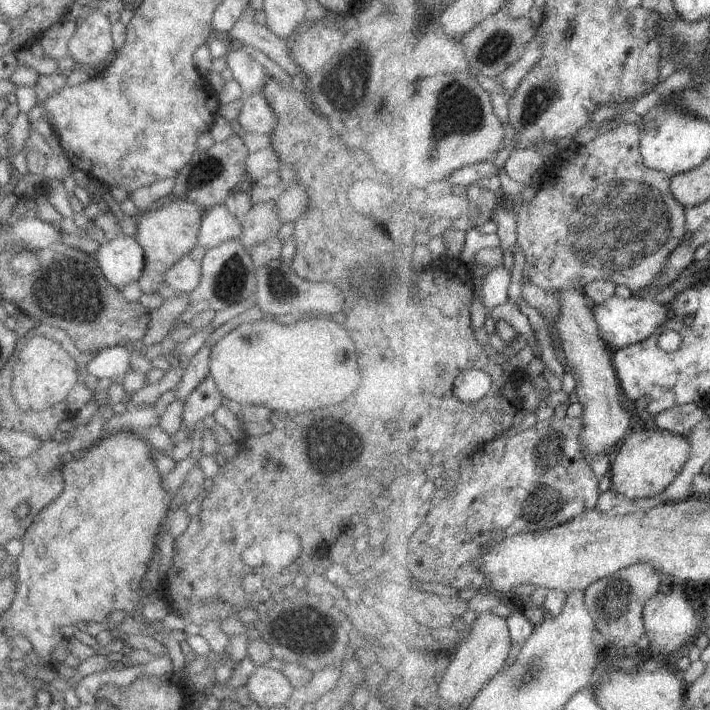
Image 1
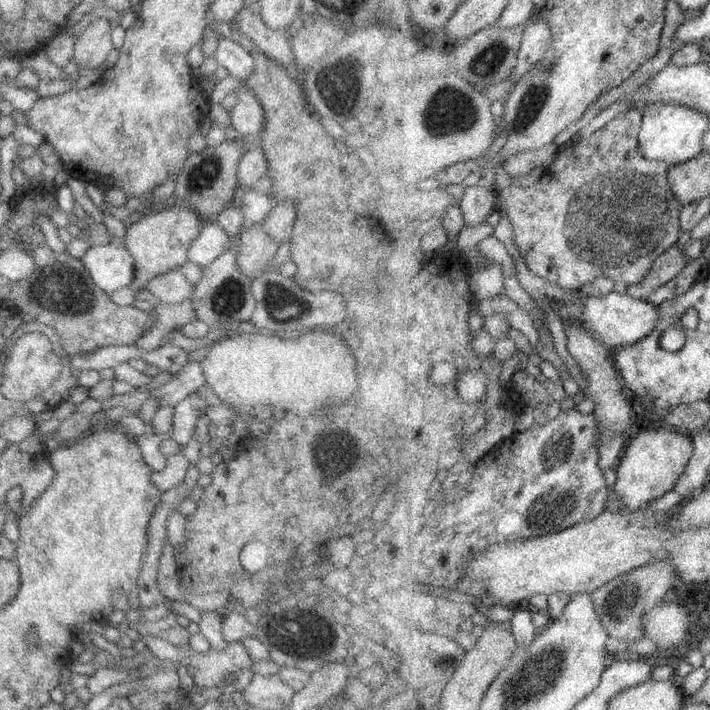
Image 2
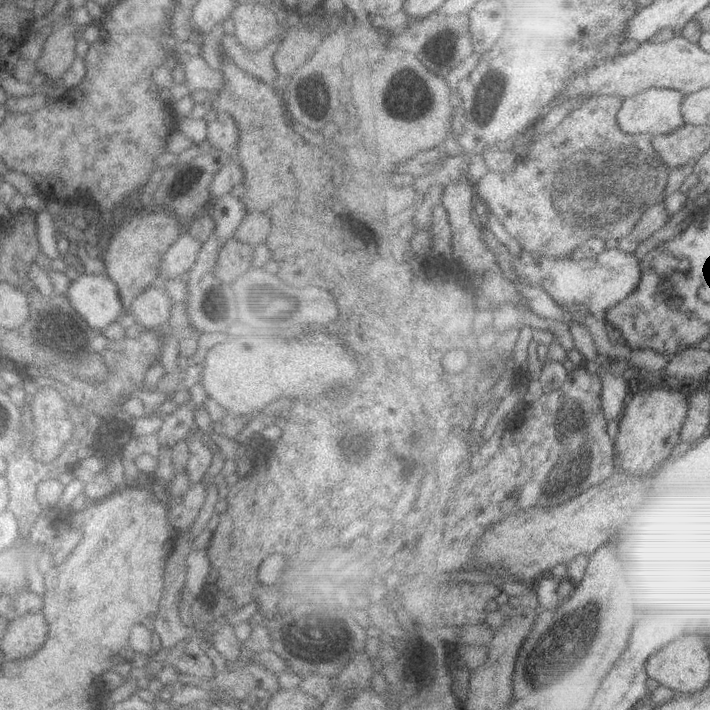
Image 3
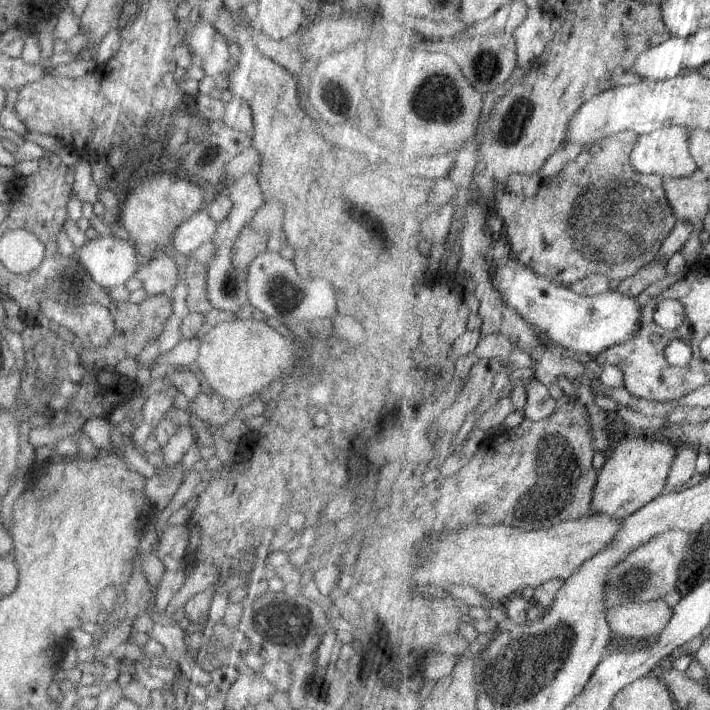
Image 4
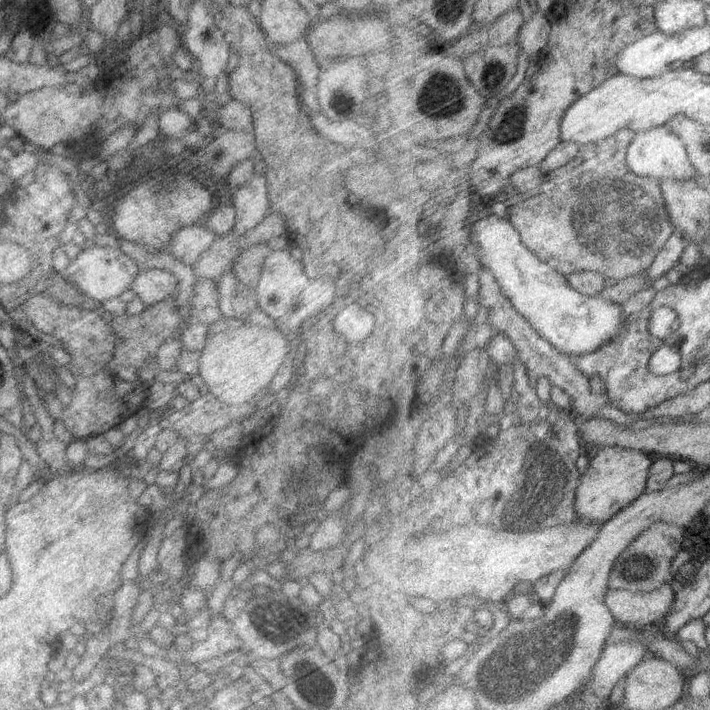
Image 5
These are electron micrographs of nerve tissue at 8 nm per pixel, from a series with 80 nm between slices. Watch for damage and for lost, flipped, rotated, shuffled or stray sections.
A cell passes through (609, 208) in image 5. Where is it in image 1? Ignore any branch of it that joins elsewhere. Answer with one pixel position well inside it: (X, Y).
(604, 215)

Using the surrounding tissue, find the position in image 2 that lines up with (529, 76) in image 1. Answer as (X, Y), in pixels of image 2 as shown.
(529, 75)

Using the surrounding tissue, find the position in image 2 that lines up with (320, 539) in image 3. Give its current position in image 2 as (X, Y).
(299, 536)

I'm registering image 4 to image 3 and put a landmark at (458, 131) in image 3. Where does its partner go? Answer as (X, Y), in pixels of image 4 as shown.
(489, 145)

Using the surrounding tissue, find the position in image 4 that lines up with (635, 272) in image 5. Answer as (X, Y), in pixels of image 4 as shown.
(633, 268)

